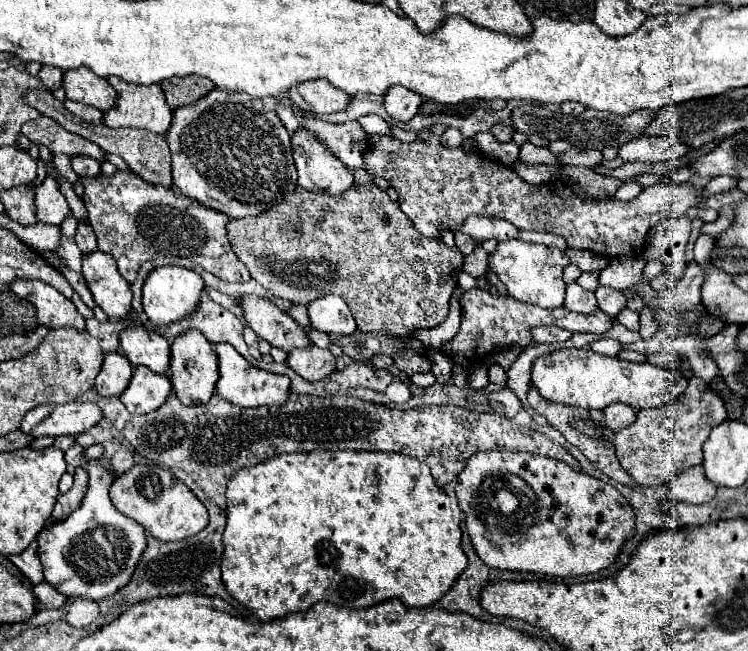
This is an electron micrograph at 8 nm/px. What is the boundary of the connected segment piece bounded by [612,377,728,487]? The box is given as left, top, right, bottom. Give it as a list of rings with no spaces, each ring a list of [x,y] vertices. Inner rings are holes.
[[[690,377],[686,393],[680,399],[658,409],[638,411],[636,421],[618,431],[612,439],[612,445],[622,469],[632,475],[638,485],[652,487],[658,483],[668,483],[688,467],[700,465],[704,441],[708,439],[710,431],[726,419],[728,415],[724,401],[712,393],[704,379]]]

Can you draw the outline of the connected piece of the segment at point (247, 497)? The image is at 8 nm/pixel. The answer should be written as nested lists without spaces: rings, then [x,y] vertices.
[[[312,451],[312,453],[290,453],[278,455],[264,463],[244,467],[232,475],[226,489],[226,529],[224,529],[224,555],[222,555],[222,581],[226,591],[242,603],[248,611],[252,611],[262,623],[272,619],[284,619],[292,613],[306,613],[318,601],[328,601],[338,607],[362,609],[372,607],[386,599],[400,599],[410,609],[420,609],[436,603],[456,581],[456,577],[466,567],[466,555],[462,551],[460,529],[462,511],[458,503],[446,495],[432,479],[426,463],[416,461],[412,457],[404,457],[402,453],[380,453],[380,451]]]

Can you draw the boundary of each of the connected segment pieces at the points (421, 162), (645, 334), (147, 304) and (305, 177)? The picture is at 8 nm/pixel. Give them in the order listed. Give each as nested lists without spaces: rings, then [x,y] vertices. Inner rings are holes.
[[[432,125],[418,131],[418,139],[412,143],[402,143],[390,135],[372,135],[368,151],[364,153],[364,169],[376,179],[382,177],[398,191],[400,209],[412,221],[416,231],[420,231],[428,239],[442,239],[442,231],[458,233],[468,217],[498,217],[512,223],[518,229],[534,229],[534,231],[550,231],[562,235],[572,249],[586,249],[604,257],[620,257],[620,255],[640,255],[644,249],[644,239],[650,227],[654,227],[660,219],[680,217],[688,207],[700,203],[704,199],[704,191],[696,191],[688,183],[656,183],[646,187],[632,201],[618,199],[594,199],[586,201],[576,195],[576,191],[566,181],[550,181],[542,185],[528,185],[518,177],[518,173],[506,165],[500,165],[488,159],[482,153],[466,151],[464,147],[446,147],[442,145],[442,135],[448,125]]]
[[[642,309],[640,311],[640,335],[642,339],[650,339],[652,335],[656,335],[660,331],[660,325],[658,321],[654,319],[652,311],[650,309]]]
[[[158,267],[148,275],[142,289],[144,313],[156,327],[178,323],[182,319],[192,317],[198,311],[202,291],[204,291],[204,279],[196,271],[184,267]]]
[[[304,129],[292,135],[292,157],[298,169],[298,185],[306,191],[342,195],[354,185],[352,171],[328,155],[326,147]]]

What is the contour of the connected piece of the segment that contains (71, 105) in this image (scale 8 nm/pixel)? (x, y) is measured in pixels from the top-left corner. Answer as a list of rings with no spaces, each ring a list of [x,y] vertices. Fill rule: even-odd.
[[[64,101],[64,105],[70,113],[74,113],[76,117],[80,117],[86,123],[92,123],[92,125],[102,125],[104,123],[104,113],[98,111],[96,107],[82,105],[82,103],[76,103],[76,101]]]

